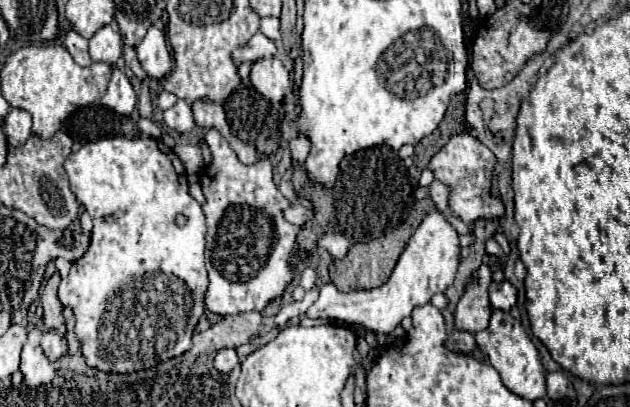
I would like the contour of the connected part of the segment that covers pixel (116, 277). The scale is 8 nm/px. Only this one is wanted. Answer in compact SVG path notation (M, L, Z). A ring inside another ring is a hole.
M111 136L111 138L103 138L97 142L87 142L81 146L79 152L73 152L65 164L63 164L67 176L69 176L69 186L75 194L75 198L85 206L85 212L93 218L93 232L91 232L91 246L89 250L83 254L83 258L75 260L71 266L71 272L67 276L67 280L61 280L59 284L59 300L63 302L63 306L71 306L75 312L75 334L77 340L81 342L81 352L87 358L87 364L105 372L131 372L131 370L143 370L145 368L145 360L147 360L147 368L169 360L173 356L179 356L183 352L187 352L191 348L191 336L193 336L193 328L199 322L199 318L203 316L205 304L203 304L203 294L207 290L207 270L205 270L205 262L203 262L203 250L205 250L205 216L201 212L201 204L195 202L189 192L187 192L187 172L181 164L181 160L175 156L175 152L165 146L161 140L145 136L145 138L125 138L125 136ZM177 214L185 214L187 216L187 224L183 228L175 226L175 216ZM103 216L115 216L115 222L105 222ZM153 274L165 274L165 276L175 276L175 278L143 278L143 276L153 276Z

